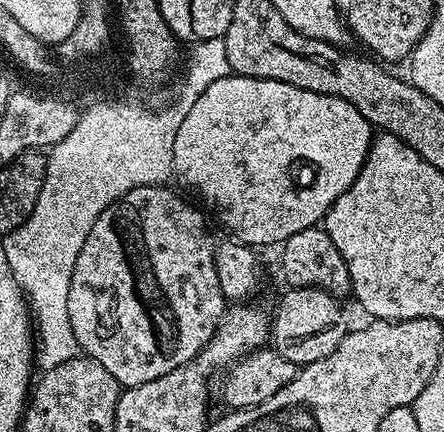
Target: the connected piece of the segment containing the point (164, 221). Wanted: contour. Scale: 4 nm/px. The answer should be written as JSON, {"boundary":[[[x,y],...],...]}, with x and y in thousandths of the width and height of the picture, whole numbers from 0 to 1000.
{"boundary":[[[333,426],[297,435],[284,454],[270,454],[255,475],[205,523],[205,542],[196,542],[196,560],[187,560],[187,579],[178,579],[178,597],[169,597],[169,625],[155,646],[151,671],[151,736],[160,745],[160,764],[173,785],[176,808],[203,824],[232,856],[243,856],[250,875],[273,887],[275,900],[311,898],[322,884],[349,884],[349,875],[367,875],[367,866],[385,866],[385,856],[403,856],[412,845],[430,840],[475,792],[493,745],[507,734],[511,697],[493,662],[489,632],[489,595],[482,558],[471,558],[471,537],[462,530],[462,509],[444,481],[432,481],[408,454],[396,454],[381,431]]]}

